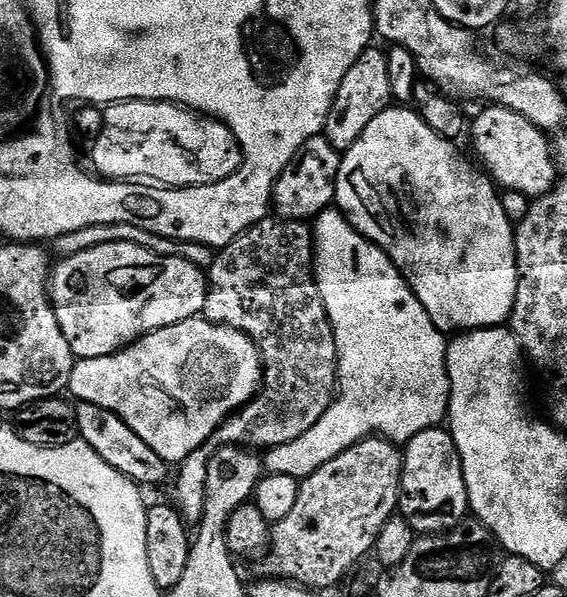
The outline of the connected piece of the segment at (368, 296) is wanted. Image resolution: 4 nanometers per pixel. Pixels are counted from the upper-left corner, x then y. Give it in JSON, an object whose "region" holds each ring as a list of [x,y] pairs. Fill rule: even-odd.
{"region":[[[338,208],[319,213],[313,222],[315,236],[315,279],[321,300],[327,309],[339,353],[339,384],[334,404],[297,440],[266,451],[263,468],[267,474],[284,474],[300,480],[308,478],[317,468],[329,464],[341,452],[355,446],[363,438],[382,436],[396,444],[406,444],[413,436],[444,425],[451,409],[451,381],[447,375],[448,339],[438,330],[421,300],[412,292],[395,266],[395,261],[363,237],[347,215]],[[335,274],[339,274],[339,302],[335,302]]]}

